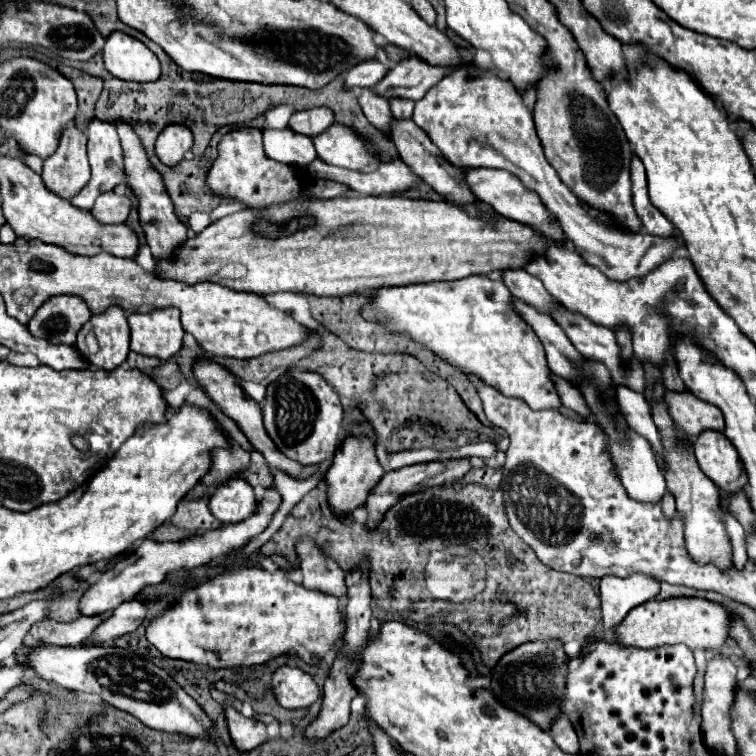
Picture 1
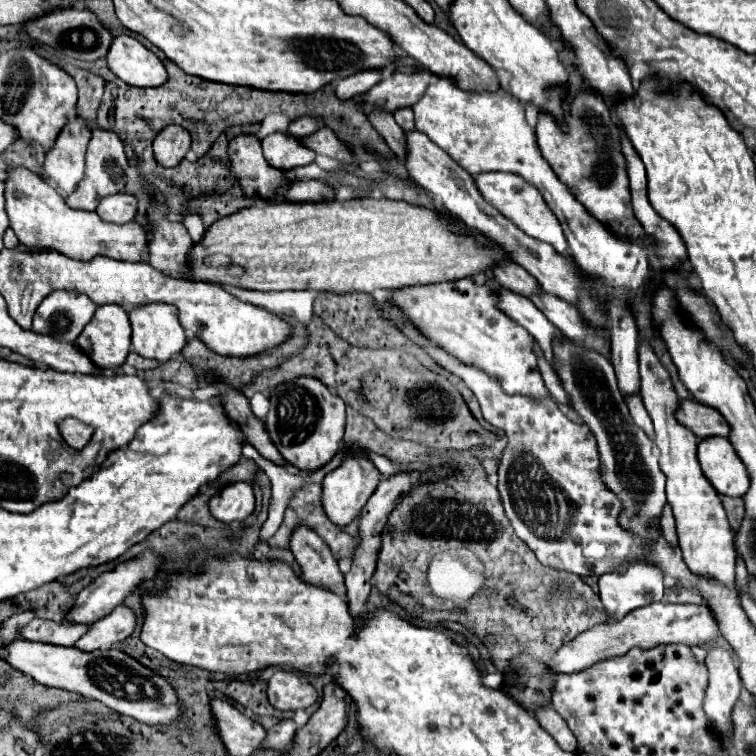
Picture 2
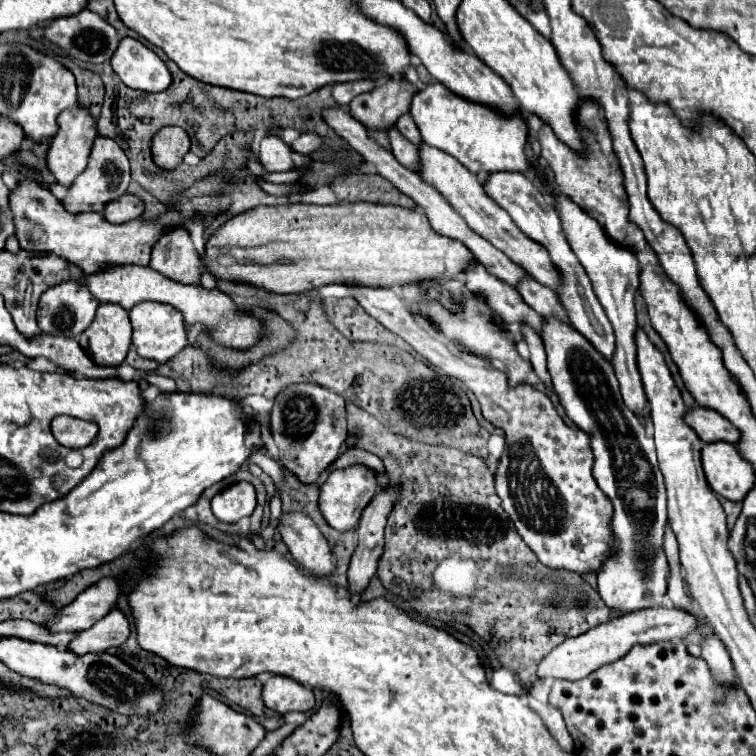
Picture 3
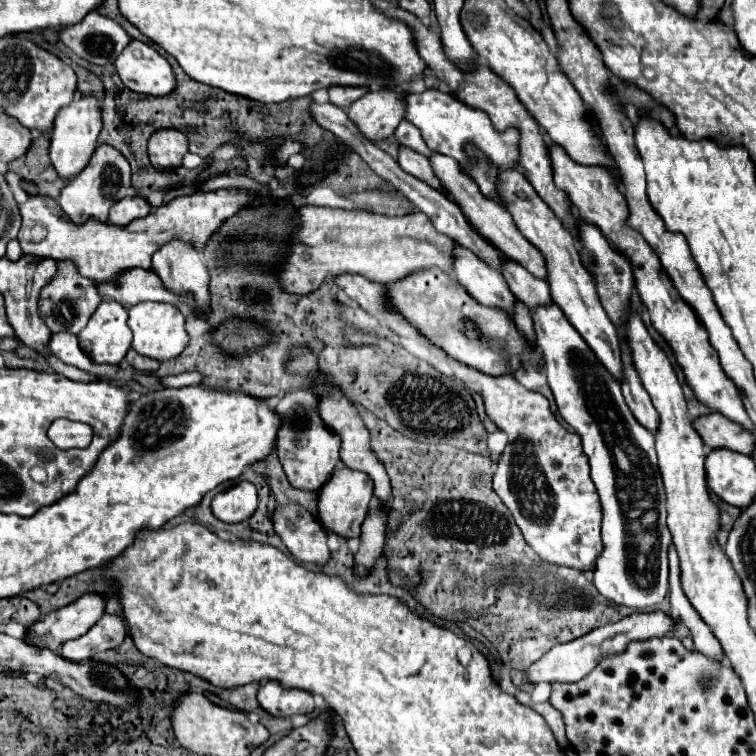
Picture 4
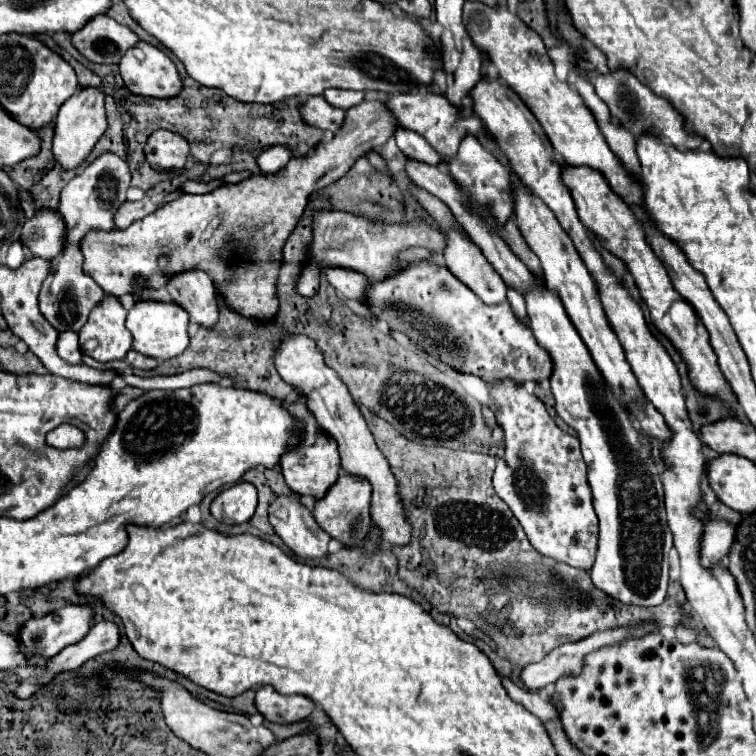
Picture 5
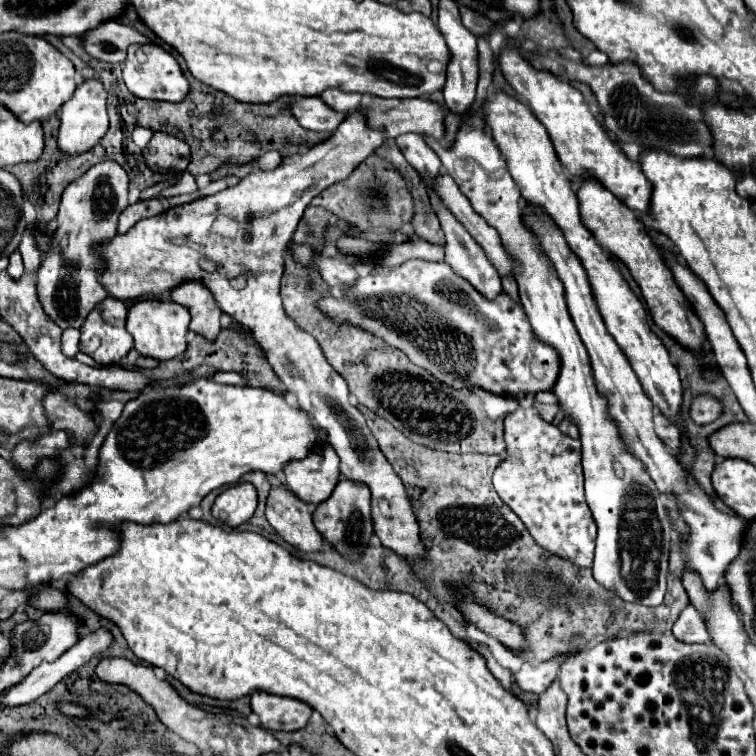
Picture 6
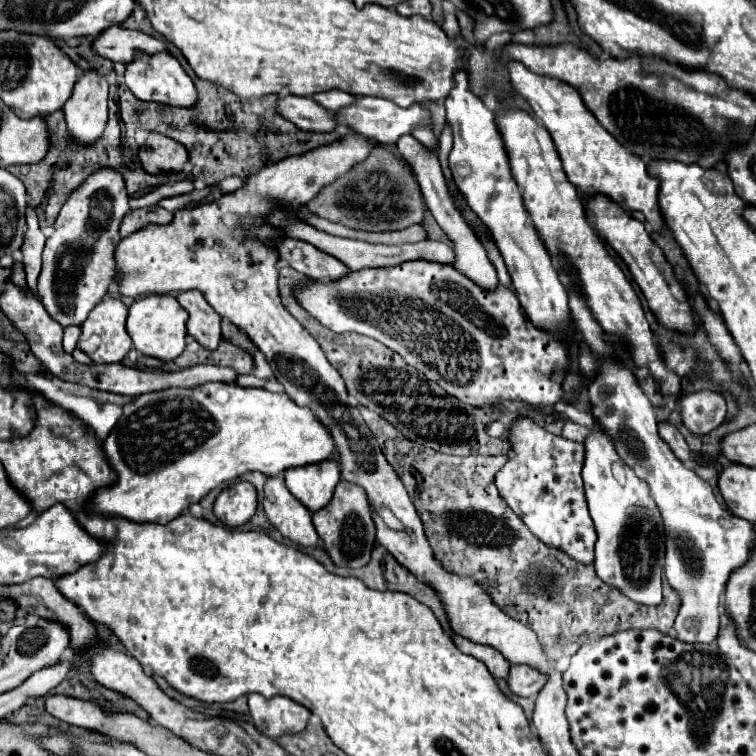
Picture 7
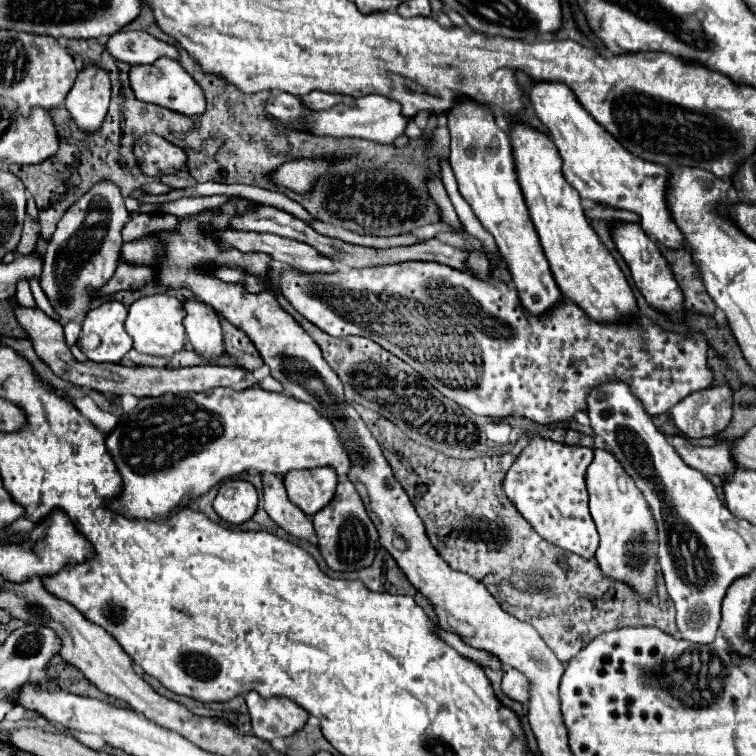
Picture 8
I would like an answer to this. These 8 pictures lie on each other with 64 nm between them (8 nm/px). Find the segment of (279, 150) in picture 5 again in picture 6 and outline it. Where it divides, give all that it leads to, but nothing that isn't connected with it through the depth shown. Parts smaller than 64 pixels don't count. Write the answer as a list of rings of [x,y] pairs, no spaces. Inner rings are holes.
[[[270,150],[270,152],[266,152],[266,154],[262,154],[258,160],[256,160],[256,166],[260,168],[260,170],[276,170],[276,166],[280,166],[280,162],[282,162],[282,156],[280,156],[280,152],[276,152],[276,150]]]

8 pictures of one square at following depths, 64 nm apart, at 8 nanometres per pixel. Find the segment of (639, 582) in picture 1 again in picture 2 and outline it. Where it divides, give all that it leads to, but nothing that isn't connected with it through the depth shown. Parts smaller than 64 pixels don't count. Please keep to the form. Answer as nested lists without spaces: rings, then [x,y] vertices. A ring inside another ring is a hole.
[[[636,560],[624,574],[604,574],[598,580],[600,600],[610,620],[620,620],[628,612],[646,606],[664,594],[664,576],[658,566]]]

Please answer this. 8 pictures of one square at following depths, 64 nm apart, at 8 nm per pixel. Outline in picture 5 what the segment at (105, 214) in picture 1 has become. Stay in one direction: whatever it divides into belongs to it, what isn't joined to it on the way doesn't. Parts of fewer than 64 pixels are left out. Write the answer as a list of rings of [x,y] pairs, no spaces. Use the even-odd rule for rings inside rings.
[[[144,196],[142,200],[138,202],[130,202],[126,200],[118,210],[116,210],[116,216],[114,216],[114,224],[116,228],[128,228],[134,220],[140,220],[148,214],[152,214],[156,210],[156,206],[150,202],[148,196]]]

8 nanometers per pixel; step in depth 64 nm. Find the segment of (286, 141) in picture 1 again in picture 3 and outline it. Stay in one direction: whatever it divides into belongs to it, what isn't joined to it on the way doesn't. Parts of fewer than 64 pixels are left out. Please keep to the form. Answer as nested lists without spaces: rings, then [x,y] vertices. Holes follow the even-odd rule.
[[[266,136],[260,144],[260,160],[268,172],[286,172],[294,168],[292,148],[280,136]]]

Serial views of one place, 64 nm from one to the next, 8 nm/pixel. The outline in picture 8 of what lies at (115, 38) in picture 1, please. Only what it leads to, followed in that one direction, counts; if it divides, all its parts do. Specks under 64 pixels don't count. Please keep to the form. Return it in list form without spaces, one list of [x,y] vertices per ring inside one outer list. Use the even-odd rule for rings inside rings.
[[[156,60],[154,64],[138,64],[130,68],[130,86],[138,100],[152,102],[156,106],[186,114],[186,116],[198,116],[206,110],[206,100],[202,94],[202,88],[194,82],[194,78],[176,62],[176,60]]]

